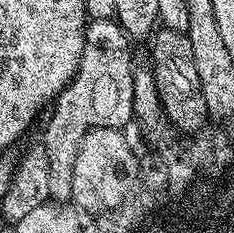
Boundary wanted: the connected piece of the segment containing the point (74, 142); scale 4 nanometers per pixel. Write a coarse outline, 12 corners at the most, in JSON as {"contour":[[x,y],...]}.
{"contour":[[114,20],[87,27],[70,85],[40,146],[50,195],[71,199],[94,128],[133,121],[132,41]]}

